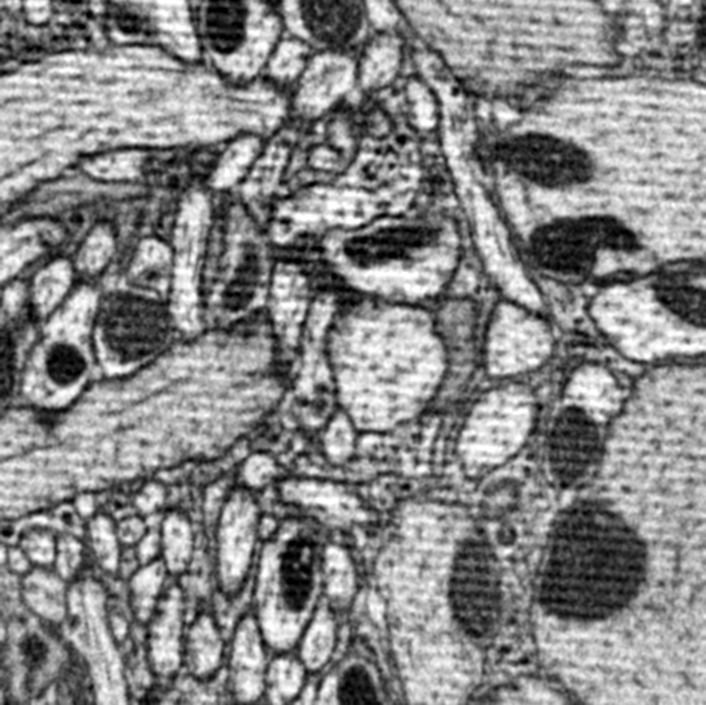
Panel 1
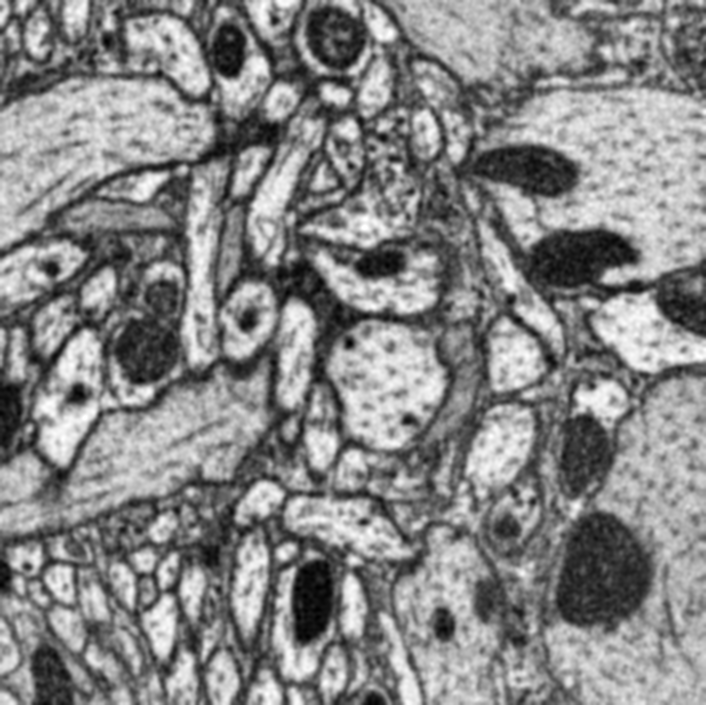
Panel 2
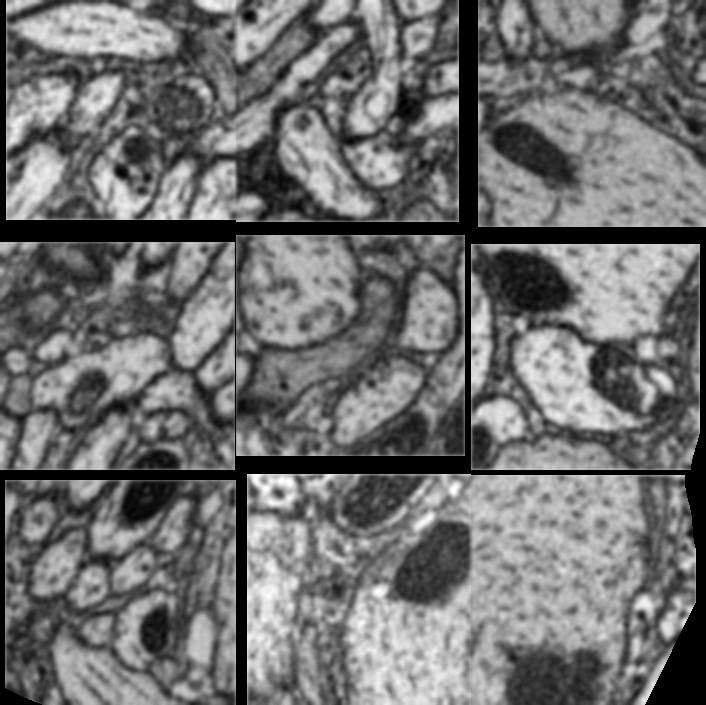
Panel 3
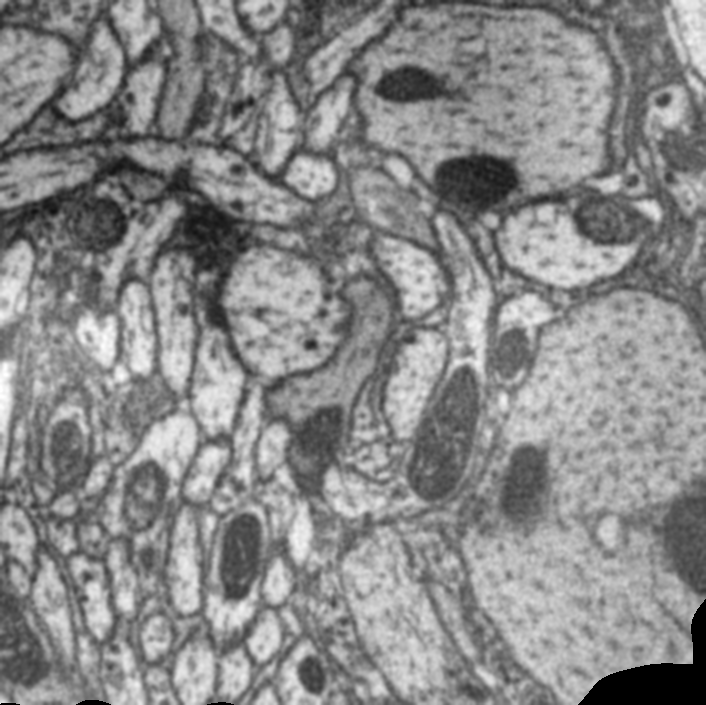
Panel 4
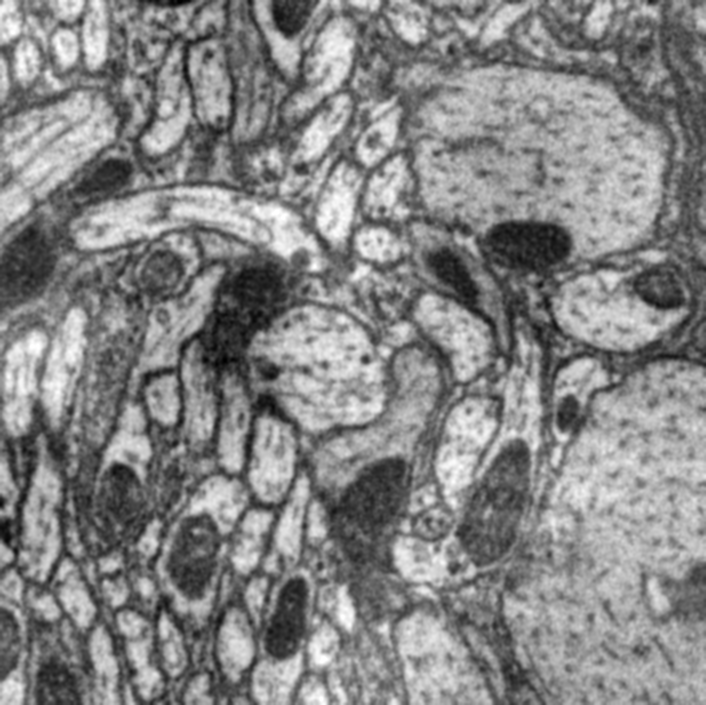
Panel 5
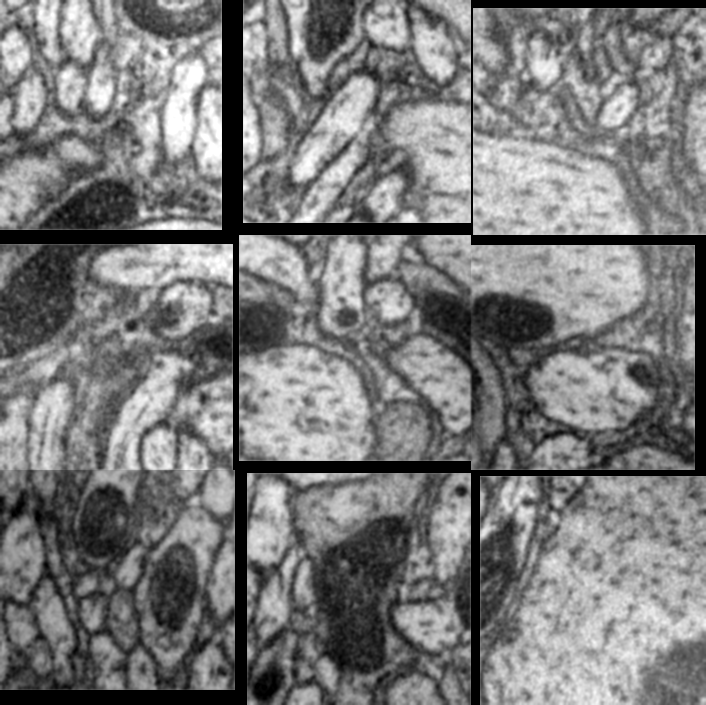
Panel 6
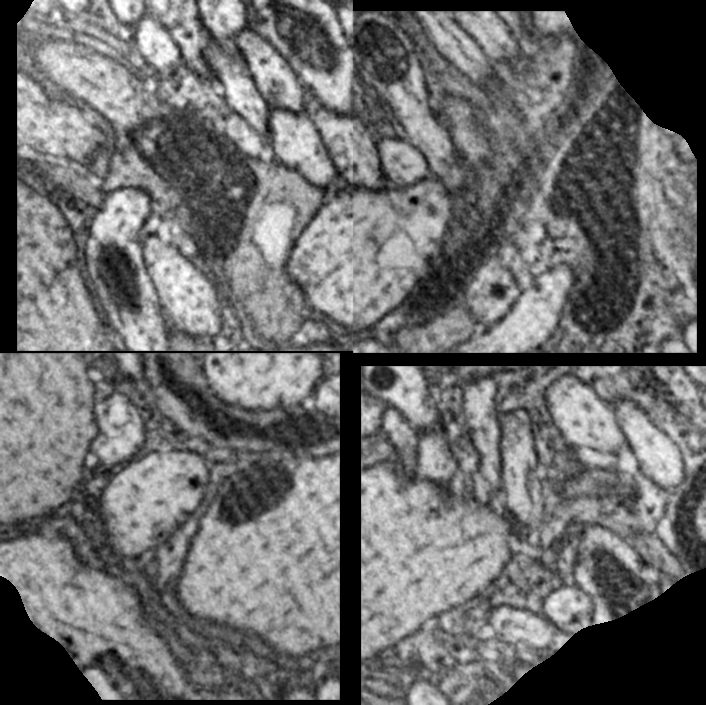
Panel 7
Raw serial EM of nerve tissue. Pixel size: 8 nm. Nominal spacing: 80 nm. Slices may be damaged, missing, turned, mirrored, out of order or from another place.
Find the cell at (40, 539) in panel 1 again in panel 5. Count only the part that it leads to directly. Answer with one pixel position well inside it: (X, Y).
(67, 585)

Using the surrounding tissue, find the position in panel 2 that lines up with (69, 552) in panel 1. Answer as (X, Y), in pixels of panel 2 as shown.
(84, 578)

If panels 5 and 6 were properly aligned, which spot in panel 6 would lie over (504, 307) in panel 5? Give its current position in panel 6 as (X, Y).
(492, 381)

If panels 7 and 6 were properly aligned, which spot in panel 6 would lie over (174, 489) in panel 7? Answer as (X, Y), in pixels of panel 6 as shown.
(556, 377)

